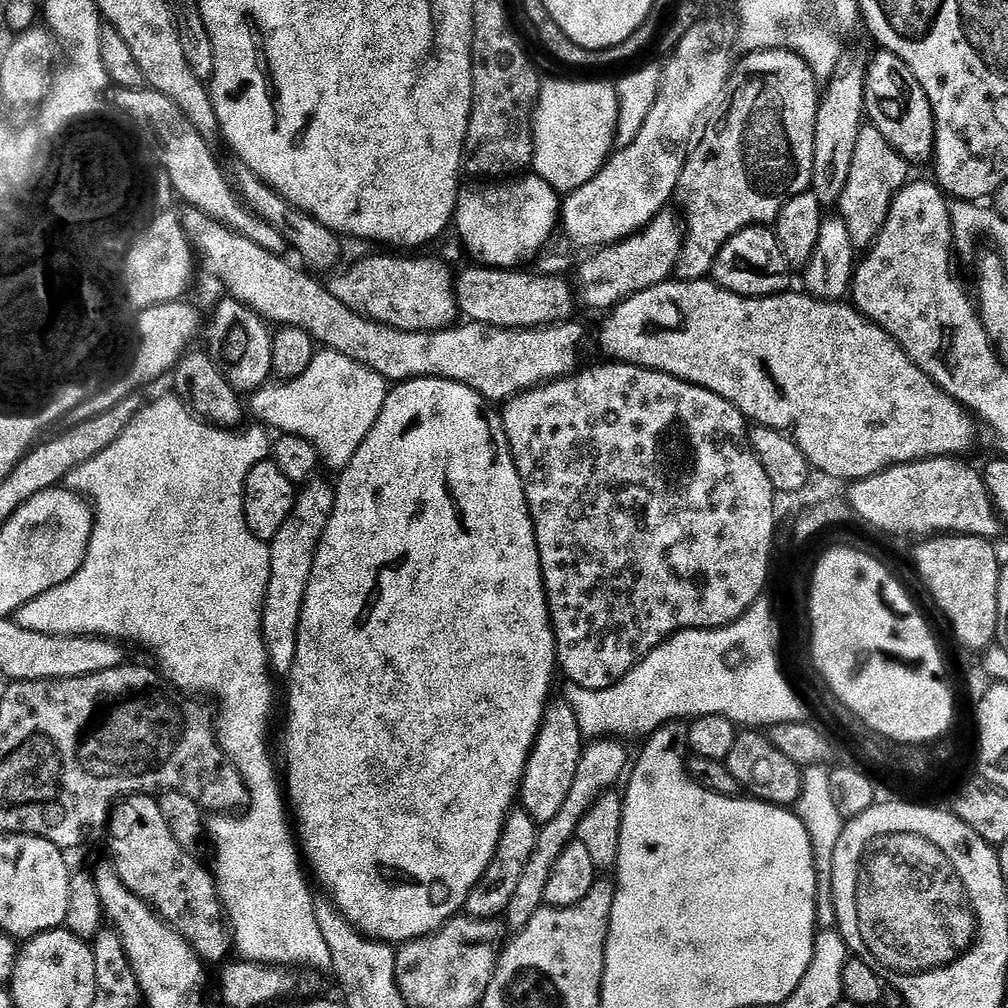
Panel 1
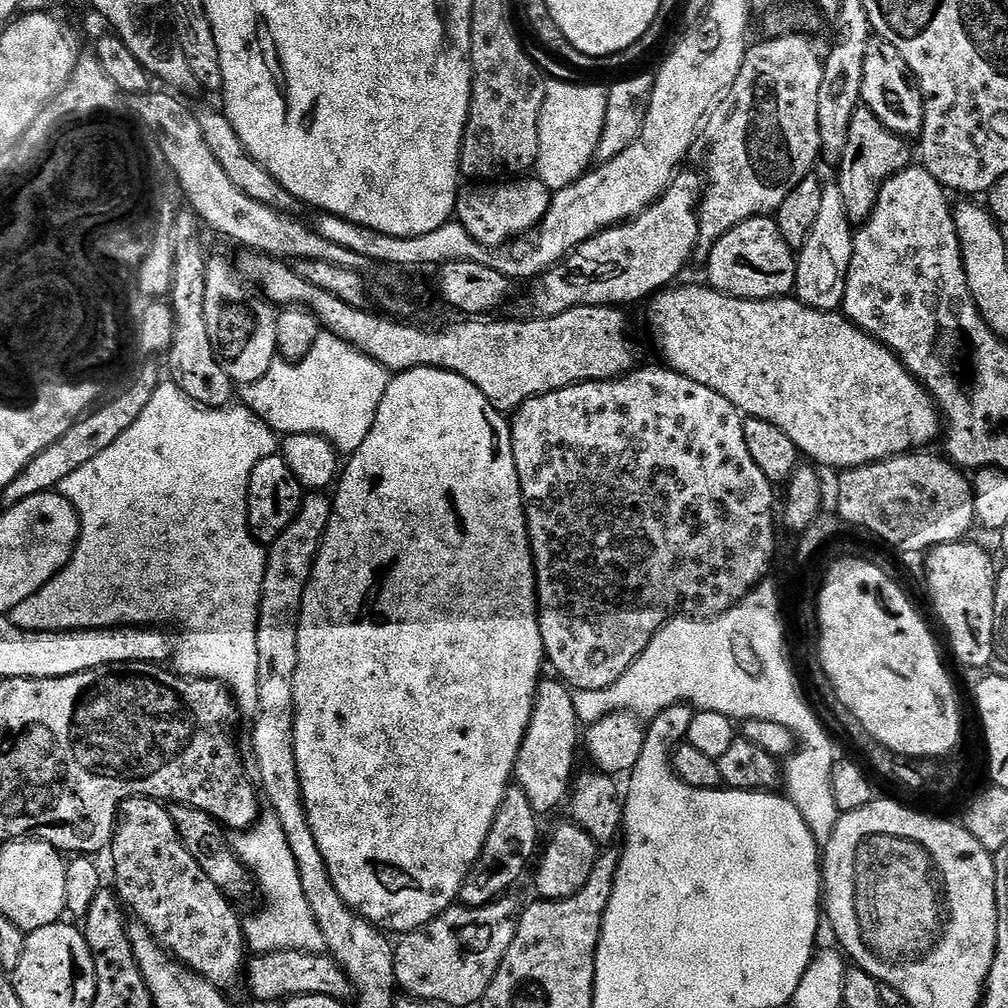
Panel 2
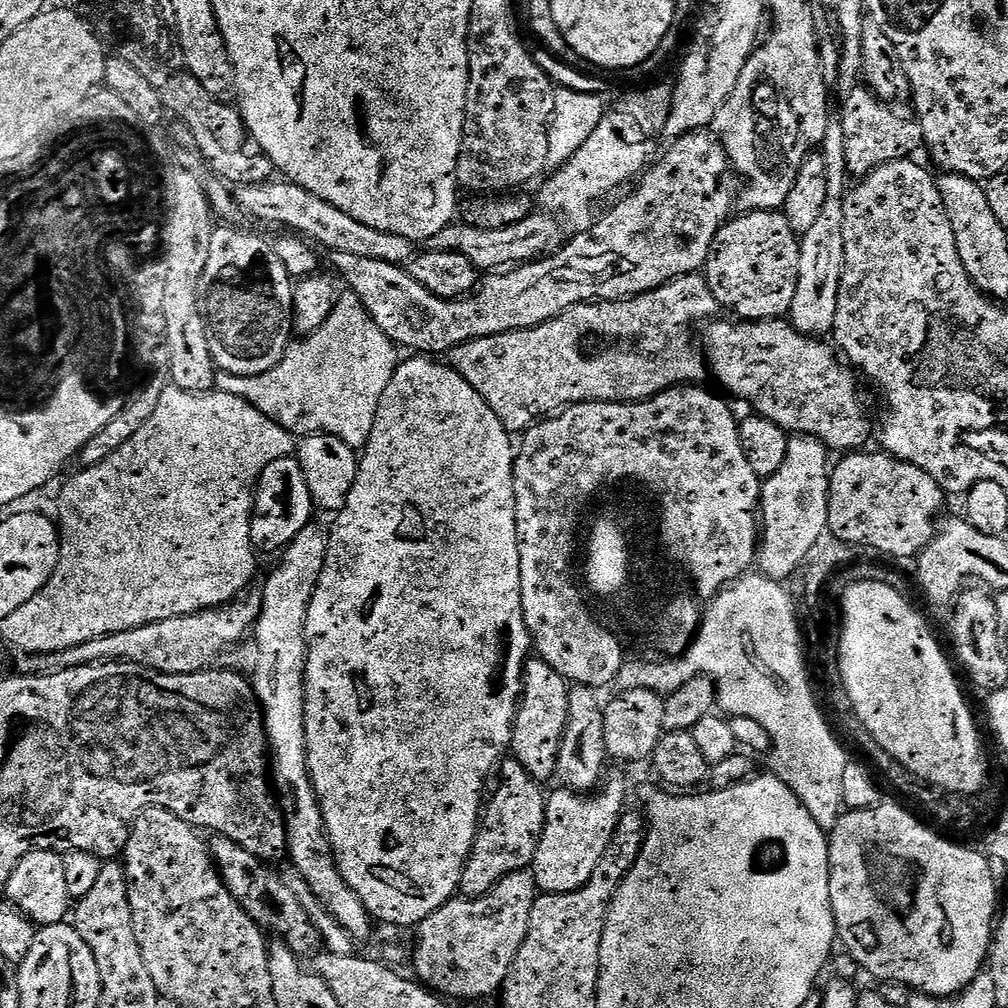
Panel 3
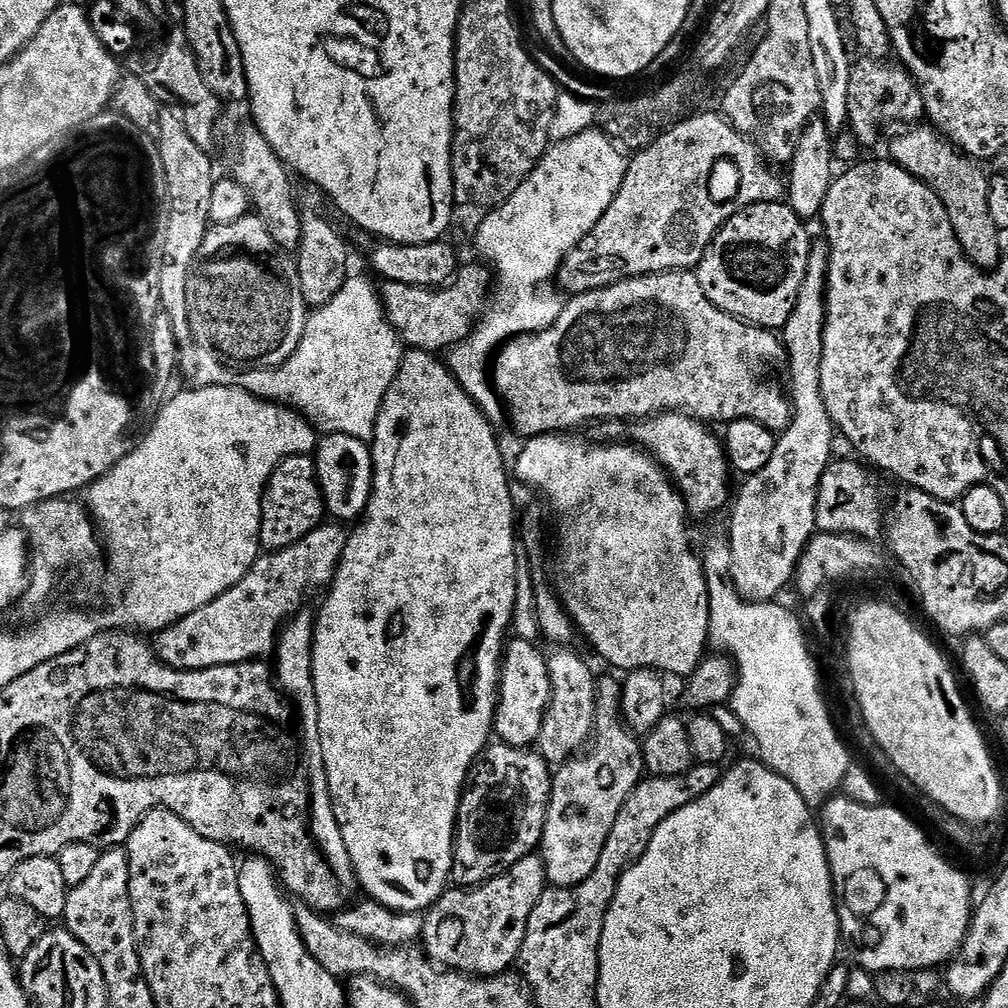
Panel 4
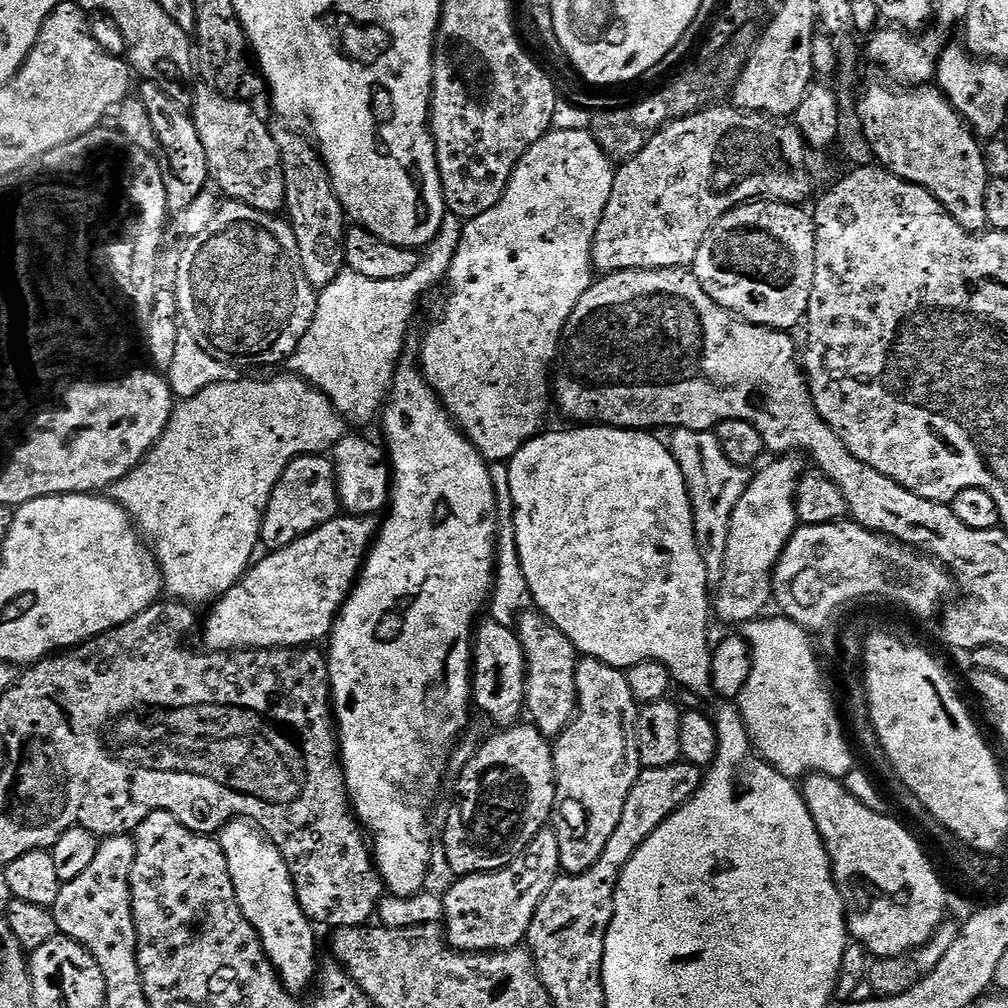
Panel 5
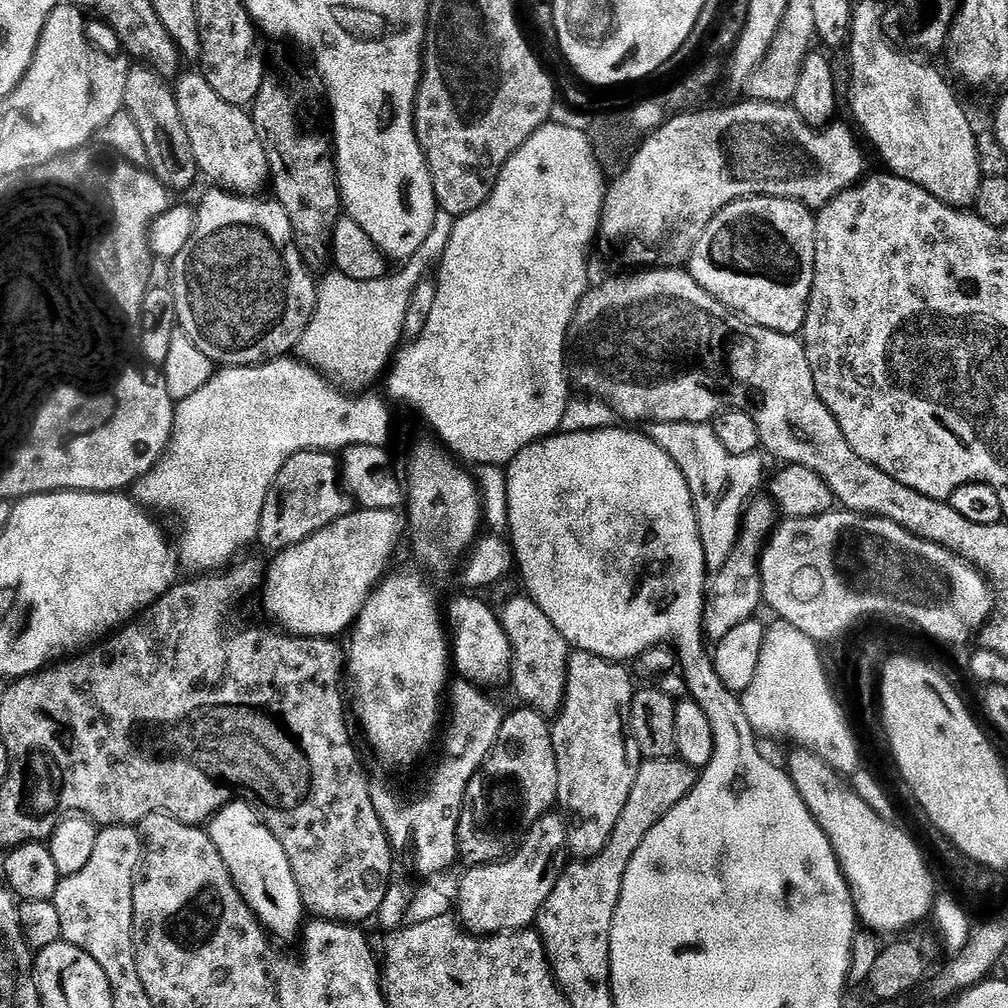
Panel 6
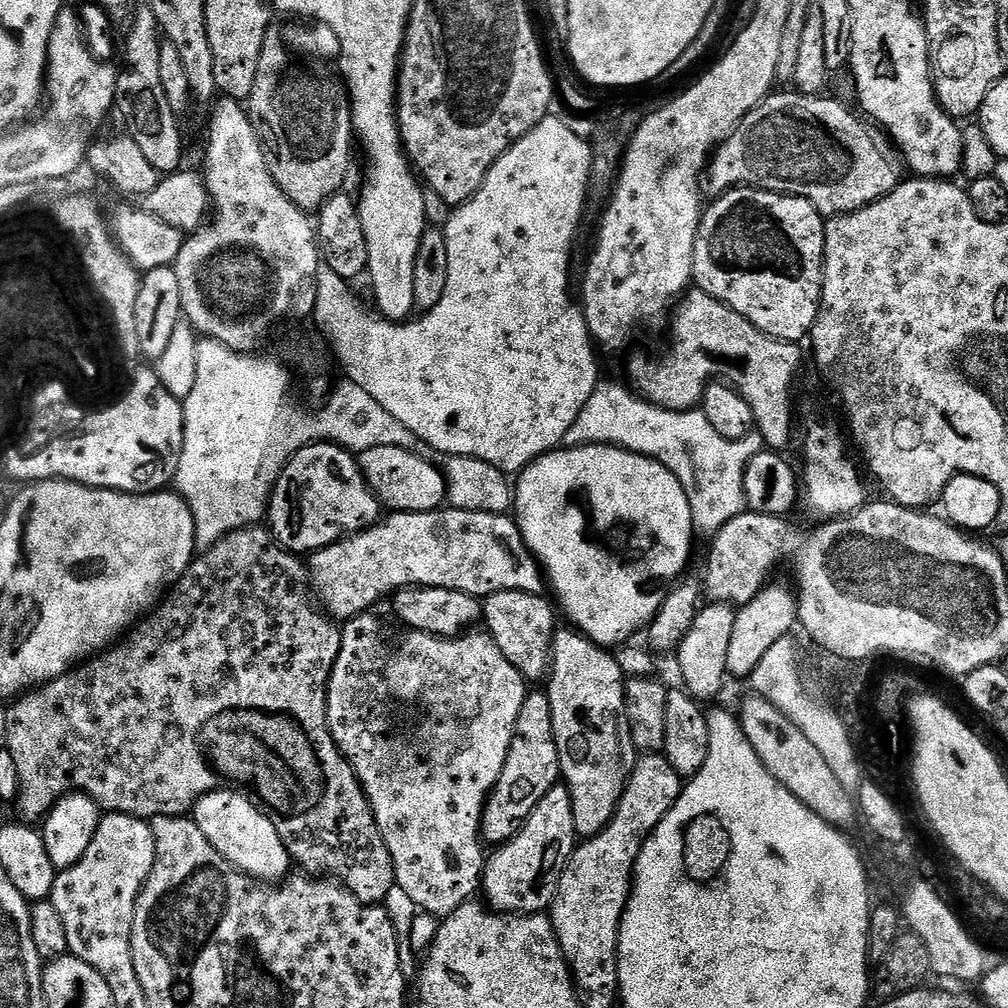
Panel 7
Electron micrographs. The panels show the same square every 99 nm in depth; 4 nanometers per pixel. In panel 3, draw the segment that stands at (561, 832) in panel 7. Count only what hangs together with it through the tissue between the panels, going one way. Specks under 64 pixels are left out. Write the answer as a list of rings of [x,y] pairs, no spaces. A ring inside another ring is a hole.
[[[531,871],[515,872],[494,886],[482,898],[466,900],[453,898],[443,904],[434,914],[430,914],[420,925],[414,940],[414,951],[410,956],[410,964],[416,967],[415,979],[425,988],[441,997],[453,996],[456,1000],[480,1000],[483,996],[492,996],[503,989],[506,978],[514,966],[514,958],[522,946],[530,926],[530,914],[534,910],[534,902],[538,895],[536,879]]]

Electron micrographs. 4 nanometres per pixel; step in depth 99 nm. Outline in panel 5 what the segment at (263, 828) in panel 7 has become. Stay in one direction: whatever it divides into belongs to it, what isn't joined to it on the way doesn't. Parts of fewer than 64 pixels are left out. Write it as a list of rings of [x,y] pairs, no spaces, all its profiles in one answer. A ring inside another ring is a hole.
[[[243,818],[234,819],[225,828],[221,828],[218,839],[222,854],[226,854],[226,866],[230,866],[230,882],[234,882],[238,906],[250,926],[254,926],[284,989],[293,994],[307,993],[304,991],[308,987],[311,989],[318,980],[317,929],[306,918],[298,902],[290,870],[282,854],[251,820]]]

